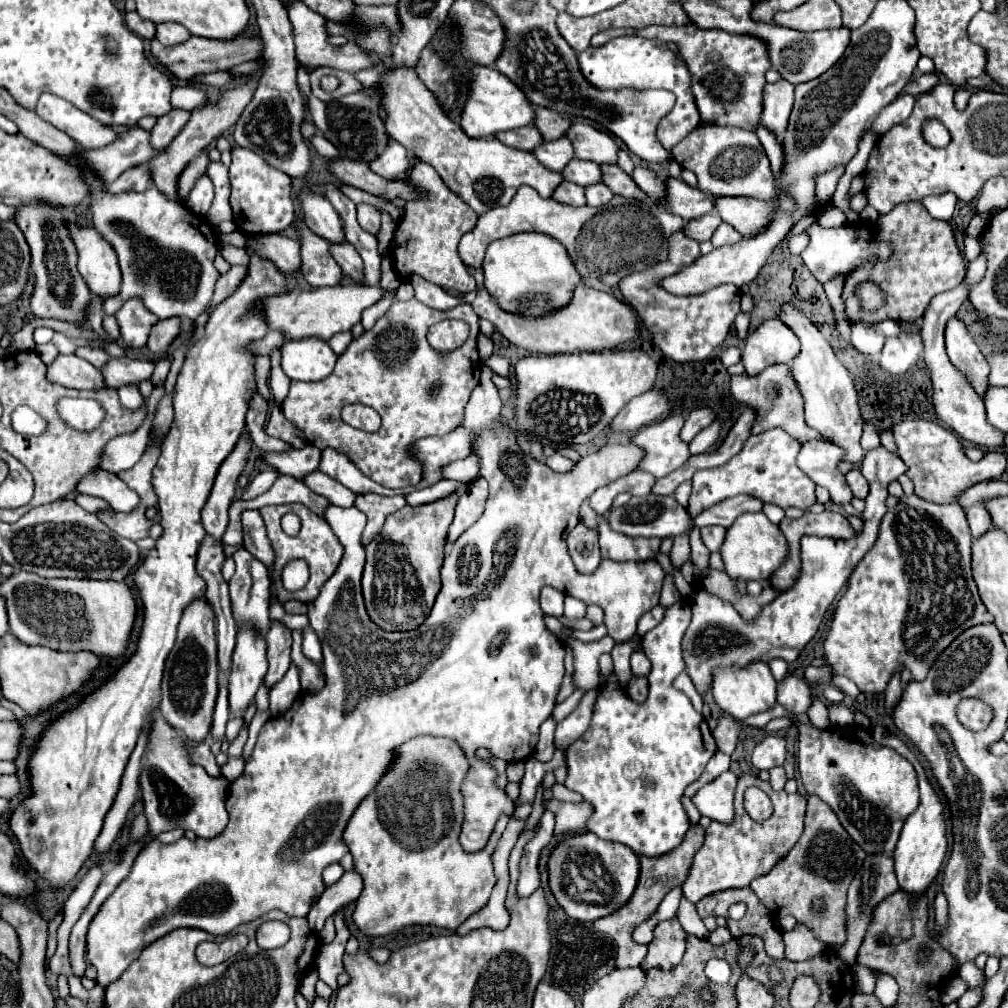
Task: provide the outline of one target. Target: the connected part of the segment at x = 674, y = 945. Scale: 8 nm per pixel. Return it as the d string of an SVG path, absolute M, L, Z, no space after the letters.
M676 917L660 922L655 927L655 938L649 944L649 952L647 958L641 962L641 968L643 970L675 968L683 958L685 942L687 942L687 932L683 930Z

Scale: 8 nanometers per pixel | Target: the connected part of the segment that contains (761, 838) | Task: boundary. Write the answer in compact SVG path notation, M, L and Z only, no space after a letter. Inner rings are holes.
M743 774L739 778L737 792L735 792L735 810L737 810L735 822L731 826L711 822L711 826L705 832L703 848L697 852L691 872L683 884L683 896L693 904L697 904L701 898L709 894L729 890L729 888L745 888L751 884L751 880L769 874L773 866L789 854L789 850L803 834L805 806L807 806L807 800L801 794L787 794L785 790L775 792L771 790L769 782L763 782L757 776ZM749 786L761 786L761 790L773 802L773 814L765 822L751 820L743 808L743 794Z

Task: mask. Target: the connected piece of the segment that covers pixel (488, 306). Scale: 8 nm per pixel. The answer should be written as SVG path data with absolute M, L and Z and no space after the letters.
M585 284L575 288L573 300L569 302L567 308L551 316L545 316L543 320L527 320L521 316L511 316L509 312L501 312L501 308L495 304L495 300L491 300L491 296L485 290L477 294L473 308L479 314L479 318L489 318L493 326L511 344L525 348L529 352L541 352L541 354L559 354L559 352L575 352L575 350L601 352L601 350L613 350L631 344L639 336L639 318L629 304Z

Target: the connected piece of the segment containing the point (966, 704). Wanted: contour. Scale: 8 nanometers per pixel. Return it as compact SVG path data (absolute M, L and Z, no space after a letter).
M963 700L959 704L959 720L971 730L983 730L991 722L991 708L981 700Z

